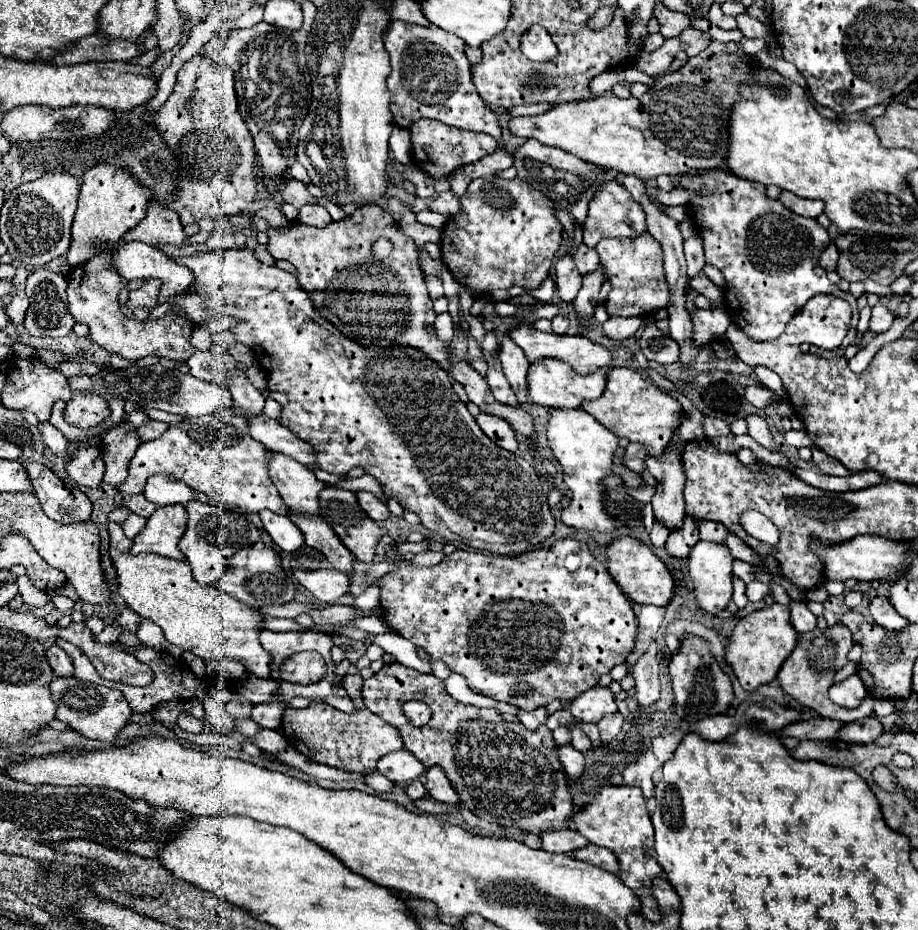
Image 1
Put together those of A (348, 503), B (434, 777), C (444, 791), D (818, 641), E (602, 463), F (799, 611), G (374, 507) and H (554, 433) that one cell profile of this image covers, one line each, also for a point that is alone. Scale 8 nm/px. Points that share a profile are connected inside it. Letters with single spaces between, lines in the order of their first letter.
A
B C
D
E H
F
G

